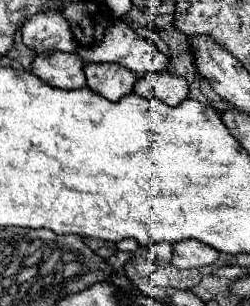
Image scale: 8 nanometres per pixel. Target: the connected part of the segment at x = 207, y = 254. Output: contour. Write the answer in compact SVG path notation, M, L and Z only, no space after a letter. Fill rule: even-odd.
M189 239L189 241L179 241L173 245L171 263L179 269L193 269L193 267L211 265L213 261L217 261L217 257L219 253L213 247Z

